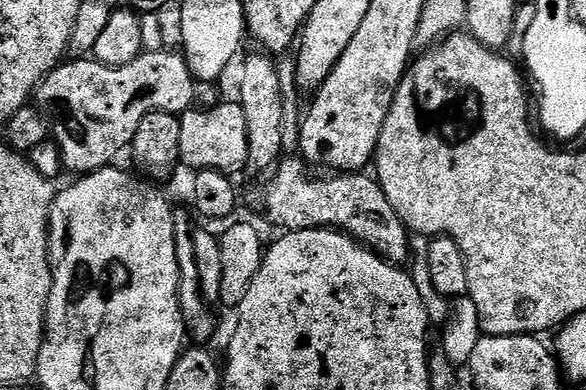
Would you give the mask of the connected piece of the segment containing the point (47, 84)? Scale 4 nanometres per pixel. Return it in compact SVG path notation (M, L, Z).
M159 48L160 50L152 50L149 52L143 52L137 56L136 59L131 60L128 64L122 64L121 67L110 67L106 63L98 62L88 56L80 56L75 60L65 61L63 64L51 70L45 78L40 82L39 86L34 91L34 102L39 109L43 110L49 123L50 134L54 139L57 148L60 149L60 155L64 161L64 170L70 172L73 170L73 175L83 176L90 174L94 170L103 170L104 167L113 165L117 160L116 157L120 153L127 151L132 145L132 141L135 138L135 133L138 131L138 124L141 123L142 118L147 113L154 112L155 110L164 110L166 113L175 114L177 116L184 113L185 110L193 109L194 103L192 102L196 98L196 88L198 88L198 82L192 77L191 70L187 66L187 60L183 53L177 52L172 48Z

